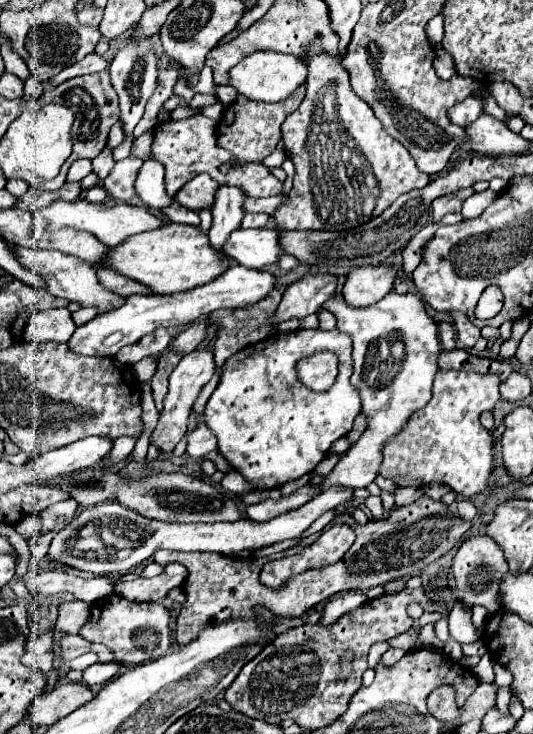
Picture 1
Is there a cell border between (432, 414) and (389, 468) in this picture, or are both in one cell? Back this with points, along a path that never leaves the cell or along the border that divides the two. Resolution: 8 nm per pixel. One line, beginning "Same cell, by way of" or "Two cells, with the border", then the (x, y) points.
Same cell, by way of (416, 430)

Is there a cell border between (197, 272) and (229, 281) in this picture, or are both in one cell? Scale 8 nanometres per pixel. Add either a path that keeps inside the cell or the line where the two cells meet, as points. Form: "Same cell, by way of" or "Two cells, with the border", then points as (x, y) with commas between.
Two cells, with the border (154, 294), (174, 295), (175, 293), (184, 293), (185, 291), (196, 289), (201, 285), (208, 285), (236, 264)

